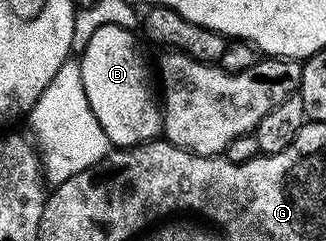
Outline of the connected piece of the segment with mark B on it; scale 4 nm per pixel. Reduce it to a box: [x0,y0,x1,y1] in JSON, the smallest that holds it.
[80,24,162,147]

